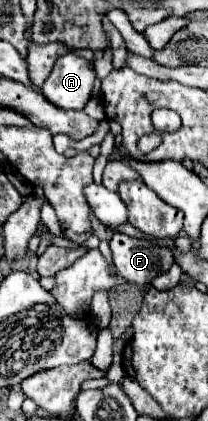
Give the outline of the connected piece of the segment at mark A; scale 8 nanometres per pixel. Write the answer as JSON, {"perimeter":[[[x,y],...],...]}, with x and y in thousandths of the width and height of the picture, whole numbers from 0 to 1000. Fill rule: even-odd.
{"perimeter":[[[317,128],[269,143],[202,223],[231,242],[298,261],[404,261],[442,228],[462,171],[423,162],[413,143],[365,128]]]}

